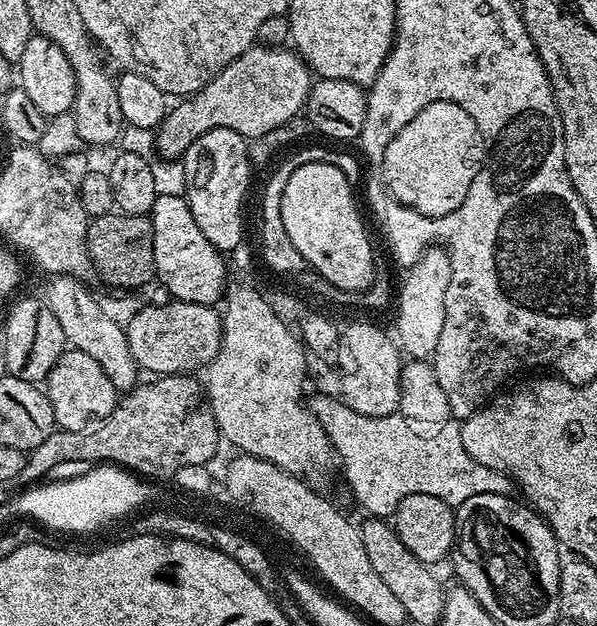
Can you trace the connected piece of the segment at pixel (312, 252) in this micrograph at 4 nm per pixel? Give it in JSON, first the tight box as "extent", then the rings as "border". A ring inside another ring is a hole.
{"extent":[282,163,376,291],"border":[[[326,163],[304,164],[288,176],[288,184],[282,193],[282,219],[284,232],[288,232],[311,271],[338,289],[366,291],[374,279],[376,254],[358,215],[353,192],[340,168]]]}

